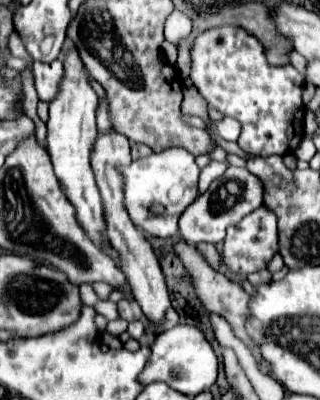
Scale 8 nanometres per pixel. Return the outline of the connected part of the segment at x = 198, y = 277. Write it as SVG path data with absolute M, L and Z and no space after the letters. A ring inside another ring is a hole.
M175 242L173 244L173 250L175 254L179 256L179 260L183 262L185 270L189 272L191 280L193 280L193 286L195 286L195 292L197 292L197 298L201 300L201 304L209 310L209 312L215 312L215 314L221 314L223 318L227 318L227 322L231 324L233 332L237 338L241 338L251 350L253 350L253 342L249 342L249 336L245 334L245 318L249 314L249 308L247 308L247 302L249 302L249 294L237 284L237 282L231 282L227 280L221 272L215 272L209 262L203 258L203 254L199 252L199 266L197 266L197 248L187 244L187 242Z

